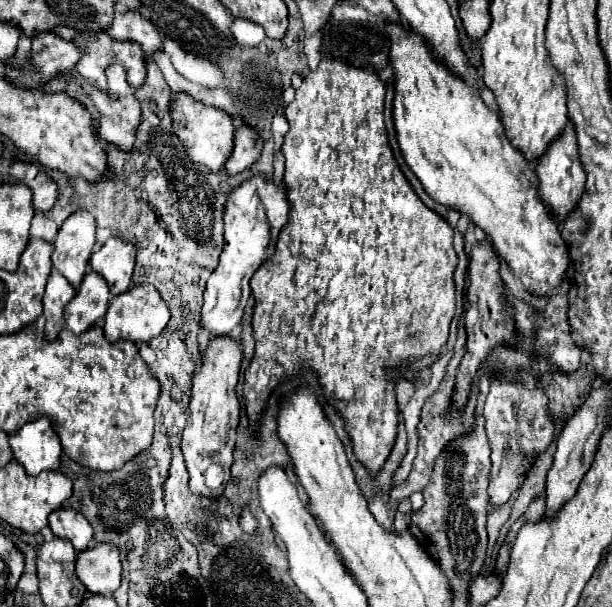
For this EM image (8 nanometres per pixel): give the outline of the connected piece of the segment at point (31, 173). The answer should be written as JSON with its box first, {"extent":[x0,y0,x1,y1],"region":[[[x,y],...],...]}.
{"extent":[28,164,58,212],"region":[[[28,164],[28,188],[32,190],[36,210],[48,212],[54,206],[58,198],[58,186],[44,170],[36,168],[34,164]]]}

